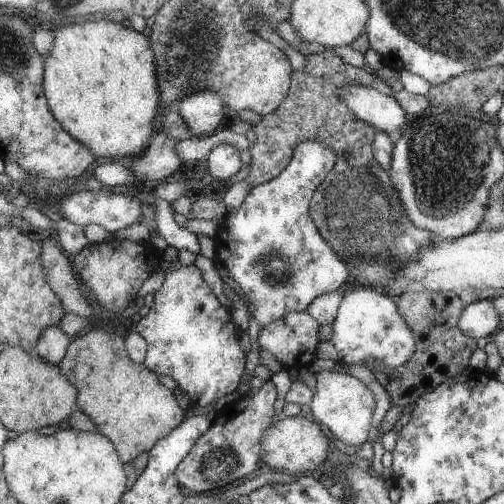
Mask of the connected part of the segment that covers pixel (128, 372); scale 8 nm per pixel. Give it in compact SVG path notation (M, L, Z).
M102 327L88 328L79 333L60 362L63 374L78 387L77 408L90 416L101 434L110 438L122 461L133 462L143 452L148 453L161 439L169 436L187 420L185 409L177 404L172 390L159 382L159 376L143 363L136 363L128 354L126 340L121 334L106 332Z

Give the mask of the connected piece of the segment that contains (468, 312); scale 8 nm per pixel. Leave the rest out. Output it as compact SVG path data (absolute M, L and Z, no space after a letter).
M492 299L471 303L463 311L458 323L462 331L474 339L484 337L492 339L493 335L503 326L502 318L495 303L492 303Z

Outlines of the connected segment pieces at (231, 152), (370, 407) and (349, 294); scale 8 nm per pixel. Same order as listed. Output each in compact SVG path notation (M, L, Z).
M226 144L215 147L207 158L209 177L215 181L228 182L231 176L235 176L243 168L239 151L239 149Z
M322 370L314 372L315 393L310 408L313 416L326 425L334 436L344 444L359 447L371 436L373 414L375 414L375 394L373 390L361 382L359 378L349 374Z
M375 284L344 289L344 297L332 328L331 342L339 351L338 362L344 366L350 364L364 366L365 363L373 363L374 366L379 365L380 369L398 367L410 361L414 357L415 349L417 349L417 339L414 332L406 318L403 318L399 312L395 298L389 296L387 288L379 288Z

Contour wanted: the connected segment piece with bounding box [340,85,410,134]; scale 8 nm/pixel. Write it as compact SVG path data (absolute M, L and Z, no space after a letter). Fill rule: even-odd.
M348 85L340 89L342 99L360 119L387 134L403 134L410 116L395 96L386 96L373 88Z

